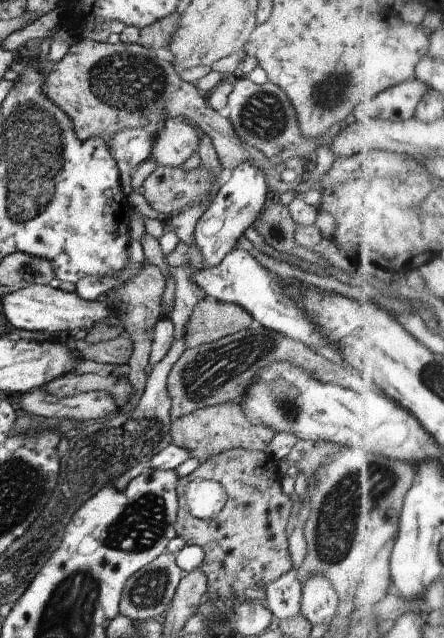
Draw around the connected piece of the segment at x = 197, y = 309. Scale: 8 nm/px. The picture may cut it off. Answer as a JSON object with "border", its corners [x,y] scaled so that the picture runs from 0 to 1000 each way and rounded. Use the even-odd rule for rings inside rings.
{"border":[[[462,466],[444,473],[419,506],[419,547],[441,545],[561,514],[565,503],[568,494],[541,478]]]}

